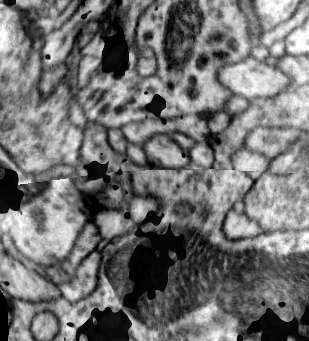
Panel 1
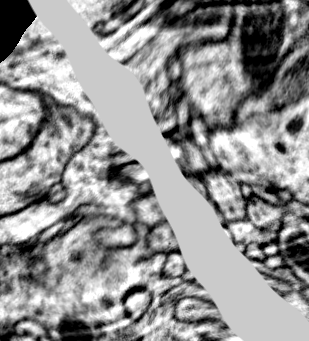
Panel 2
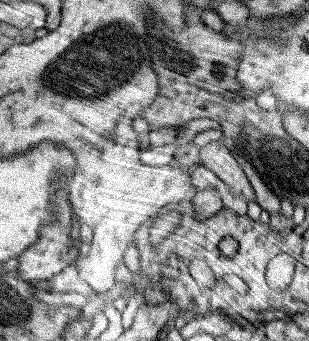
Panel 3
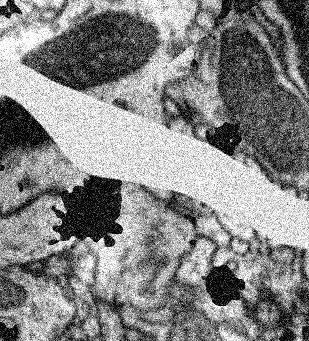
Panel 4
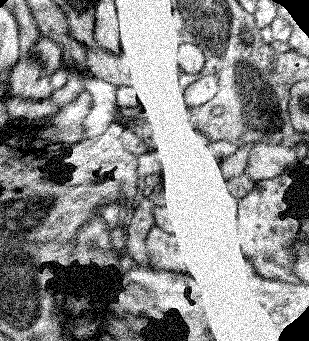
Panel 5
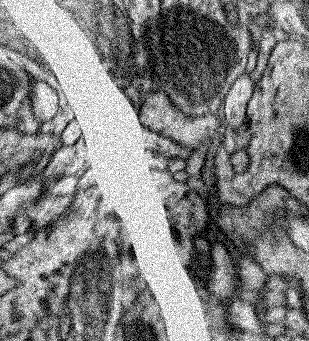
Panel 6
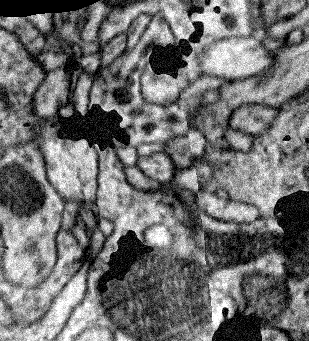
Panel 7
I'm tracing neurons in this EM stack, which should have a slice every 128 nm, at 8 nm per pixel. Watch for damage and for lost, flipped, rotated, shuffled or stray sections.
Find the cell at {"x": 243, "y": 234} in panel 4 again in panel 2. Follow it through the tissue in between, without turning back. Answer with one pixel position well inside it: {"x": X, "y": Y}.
{"x": 308, "y": 138}

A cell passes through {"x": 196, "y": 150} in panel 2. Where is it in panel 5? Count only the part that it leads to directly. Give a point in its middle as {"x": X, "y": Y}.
{"x": 143, "y": 218}

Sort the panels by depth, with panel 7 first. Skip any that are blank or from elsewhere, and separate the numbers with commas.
7, 1, 6, 5, 2, 3, 4

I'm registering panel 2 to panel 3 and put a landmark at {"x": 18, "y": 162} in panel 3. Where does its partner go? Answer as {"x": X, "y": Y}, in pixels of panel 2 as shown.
{"x": 38, "y": 106}

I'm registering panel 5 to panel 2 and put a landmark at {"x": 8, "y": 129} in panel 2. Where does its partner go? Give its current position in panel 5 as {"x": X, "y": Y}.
{"x": 299, "y": 245}

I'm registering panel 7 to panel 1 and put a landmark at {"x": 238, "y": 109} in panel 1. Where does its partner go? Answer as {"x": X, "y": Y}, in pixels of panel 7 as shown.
{"x": 250, "y": 90}

